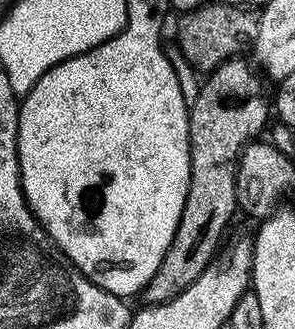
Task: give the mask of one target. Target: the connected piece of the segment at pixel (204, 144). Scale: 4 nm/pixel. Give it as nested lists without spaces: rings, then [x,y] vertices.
[[[236,58],[223,63],[212,71],[202,83],[199,96],[189,109],[188,146],[189,146],[189,184],[187,200],[177,225],[175,236],[148,285],[144,287],[141,298],[146,305],[157,305],[174,299],[190,287],[214,261],[214,254],[221,236],[228,226],[234,212],[237,212],[237,163],[240,153],[250,138],[256,137],[271,116],[268,99],[263,98],[262,79],[246,59]]]

